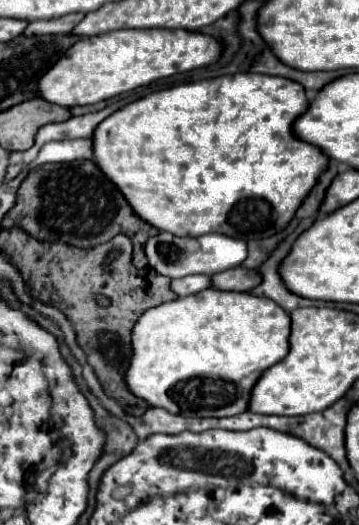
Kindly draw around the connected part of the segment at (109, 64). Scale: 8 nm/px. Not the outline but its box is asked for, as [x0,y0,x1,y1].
[37,29,221,105]

